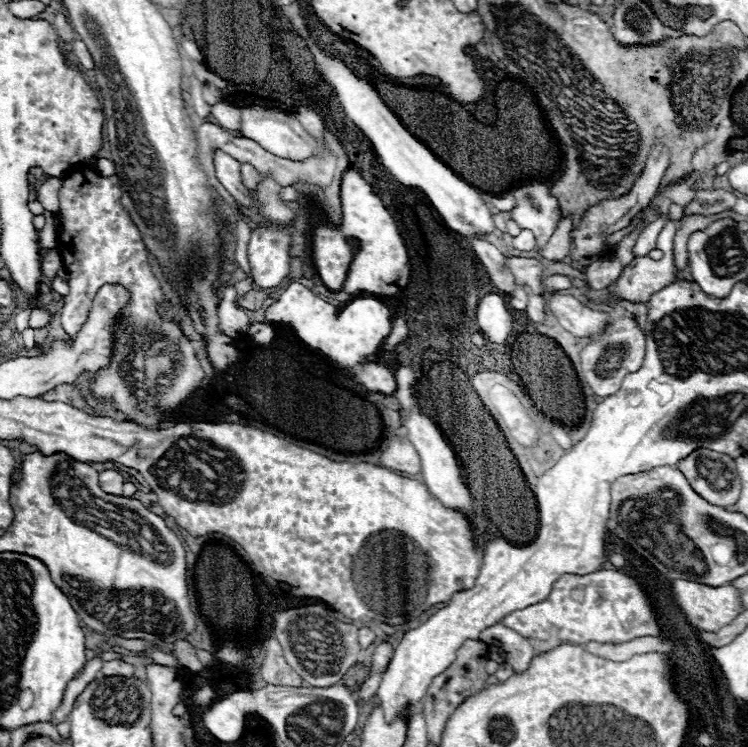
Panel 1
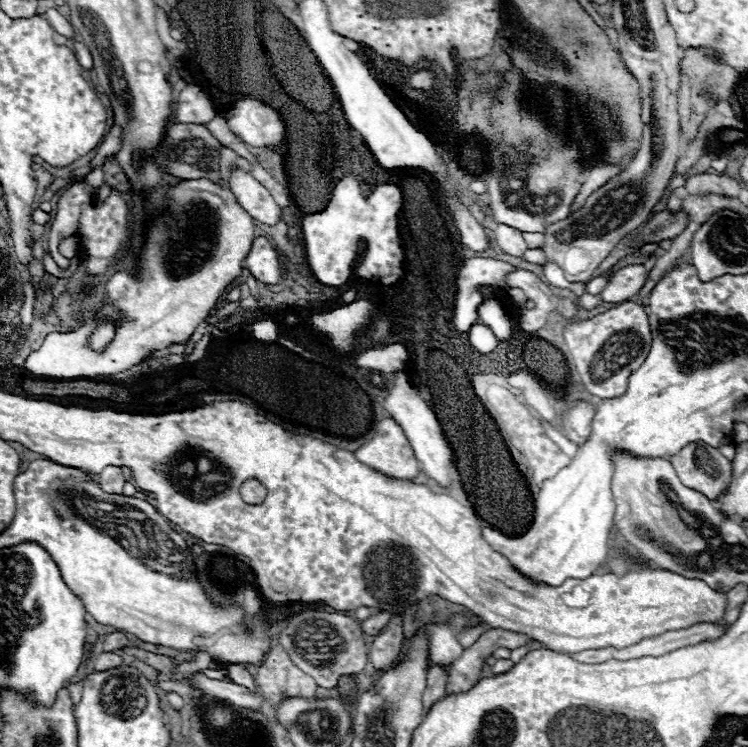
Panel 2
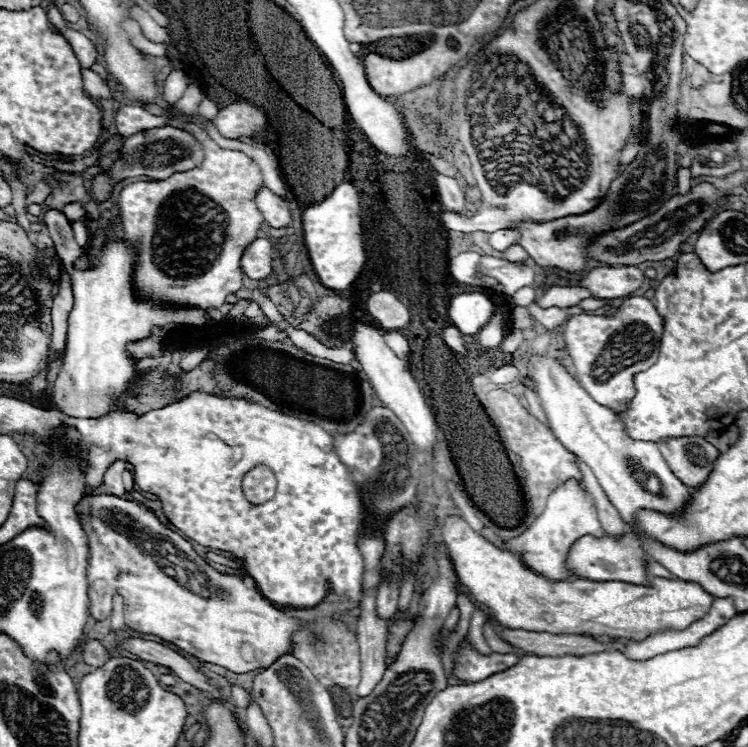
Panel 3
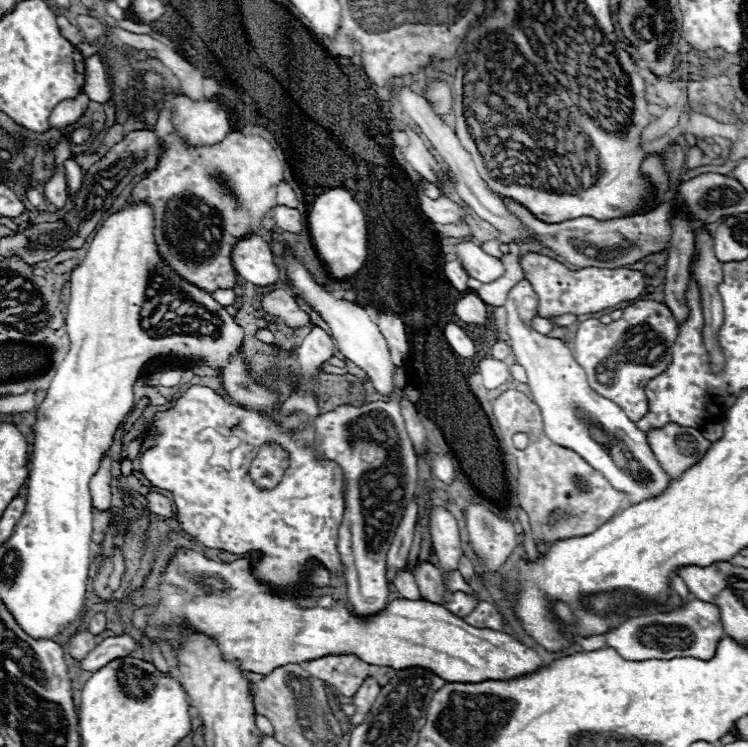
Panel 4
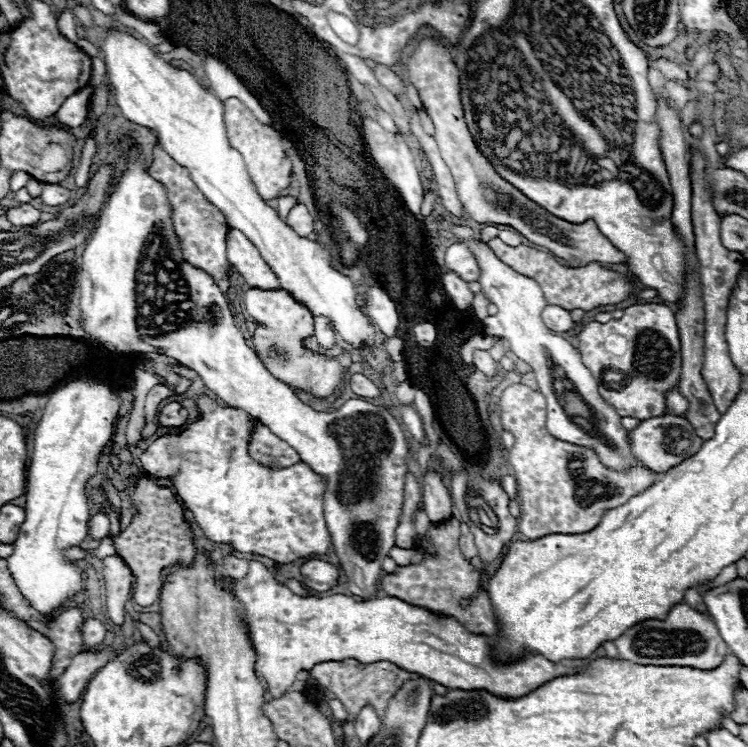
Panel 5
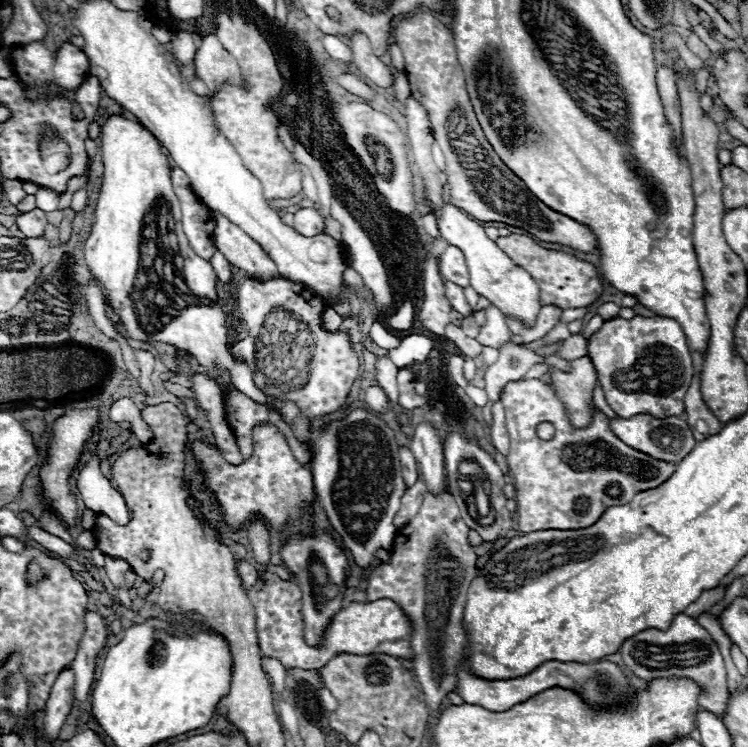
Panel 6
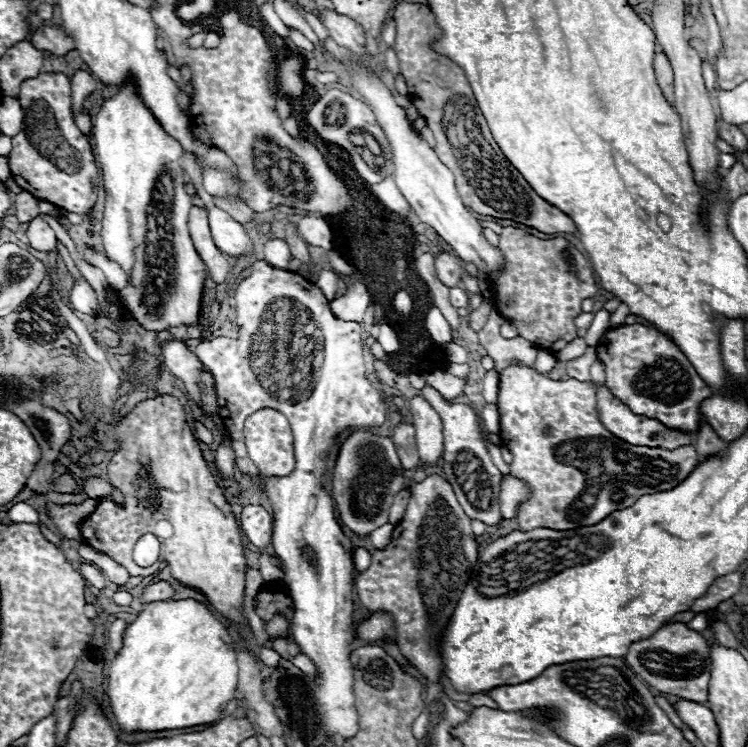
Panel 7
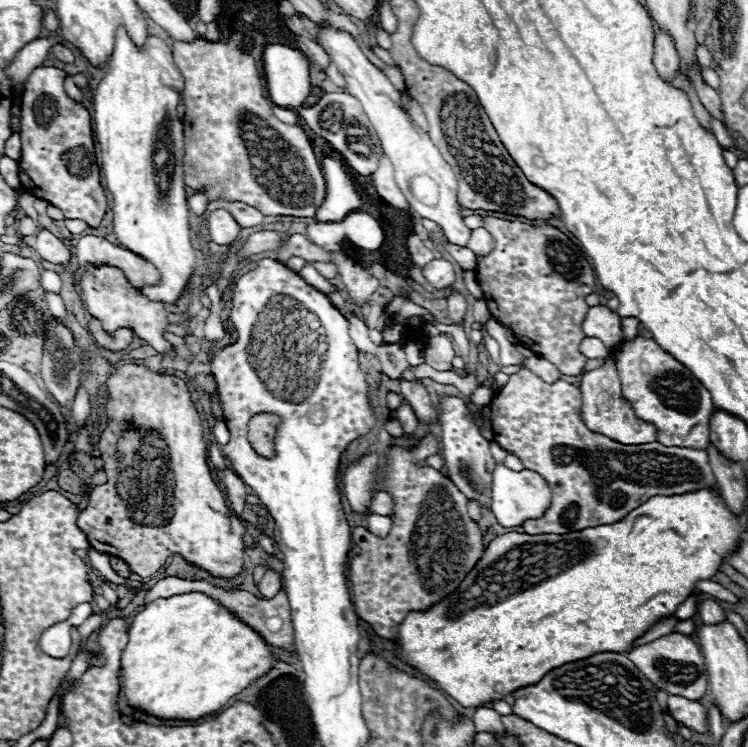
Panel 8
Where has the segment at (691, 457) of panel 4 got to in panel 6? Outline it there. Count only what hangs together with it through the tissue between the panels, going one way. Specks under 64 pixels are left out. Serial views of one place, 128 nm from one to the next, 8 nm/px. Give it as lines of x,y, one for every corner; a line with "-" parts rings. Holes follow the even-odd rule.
642,414
642,416
628,418
628,420
624,420
624,418
614,420
614,422
610,422
610,428
630,448
634,448
638,452
644,452
644,454
648,454
656,460
664,460
664,462
680,462
696,446
696,440
692,436
692,430
690,430
688,422
678,418
678,416
670,416
670,418
660,420
660,418
652,418
648,414

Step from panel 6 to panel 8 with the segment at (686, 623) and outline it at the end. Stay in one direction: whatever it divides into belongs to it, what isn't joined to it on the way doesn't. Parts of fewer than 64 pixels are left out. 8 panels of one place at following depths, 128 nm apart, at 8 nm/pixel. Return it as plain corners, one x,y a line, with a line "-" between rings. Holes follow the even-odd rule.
670,632
666,636
660,636
658,640
636,646
626,656
654,686
666,690
668,694
684,696
688,700
700,700
708,690
708,670
704,656
694,640
682,632

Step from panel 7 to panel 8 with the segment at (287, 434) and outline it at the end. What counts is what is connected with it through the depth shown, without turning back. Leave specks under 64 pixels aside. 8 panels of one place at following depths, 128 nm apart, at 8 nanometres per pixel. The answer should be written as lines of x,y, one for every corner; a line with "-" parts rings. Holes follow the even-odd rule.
256,414
248,422
248,440
256,454
264,458
272,458
276,454
274,440
276,428
280,424
280,416
276,414

